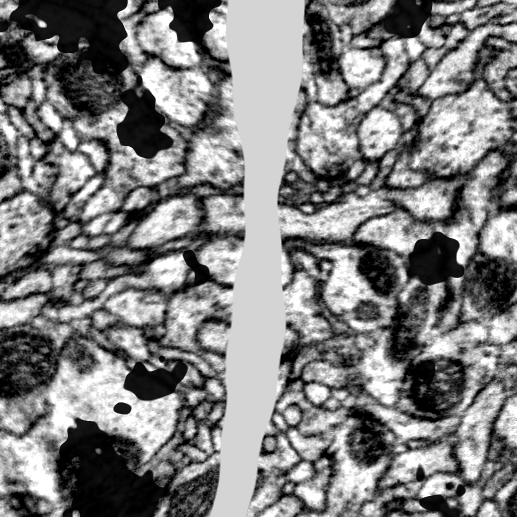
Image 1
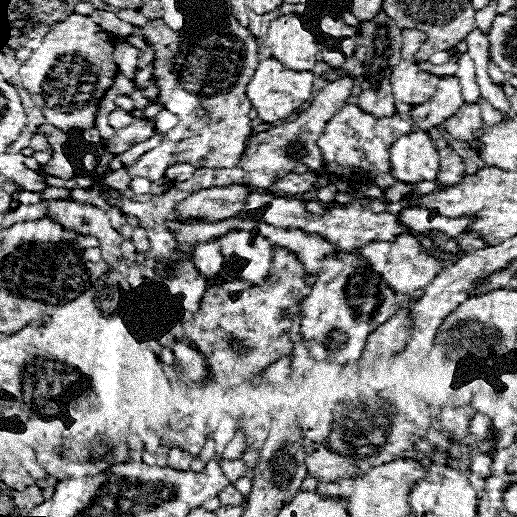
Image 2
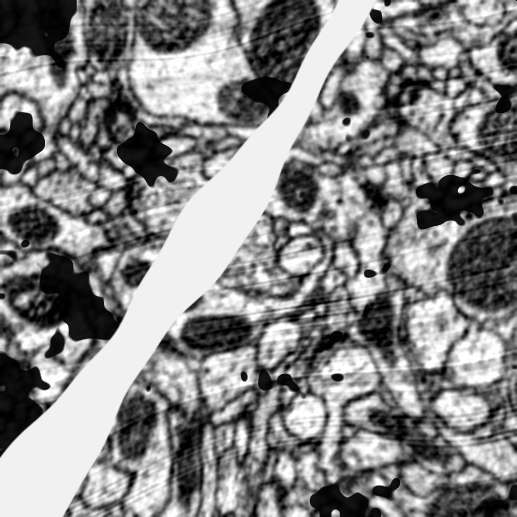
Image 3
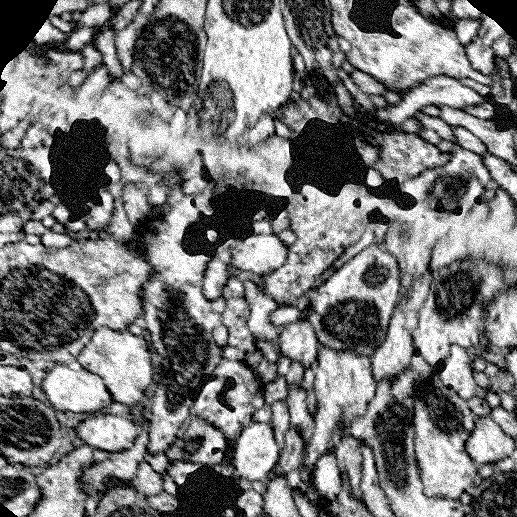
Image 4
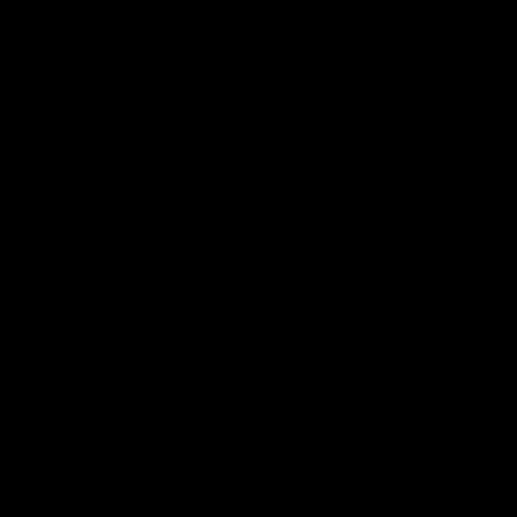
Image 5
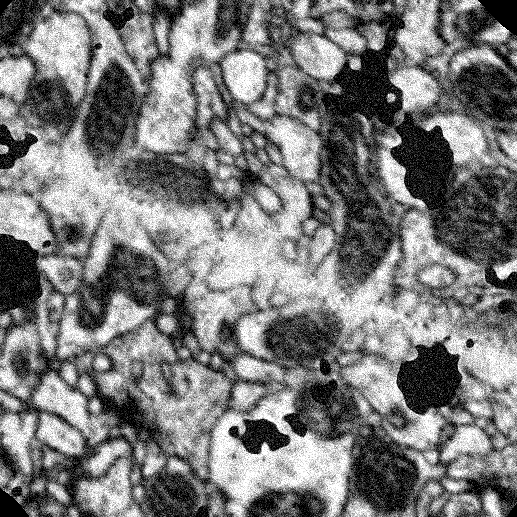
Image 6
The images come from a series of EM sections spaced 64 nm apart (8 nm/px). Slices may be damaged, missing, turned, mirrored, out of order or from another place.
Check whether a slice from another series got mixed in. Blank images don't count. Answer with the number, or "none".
none

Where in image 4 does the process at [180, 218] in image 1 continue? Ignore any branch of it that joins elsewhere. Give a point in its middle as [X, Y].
[216, 276]

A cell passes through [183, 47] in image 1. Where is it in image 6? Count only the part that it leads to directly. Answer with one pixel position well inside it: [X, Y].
[456, 139]

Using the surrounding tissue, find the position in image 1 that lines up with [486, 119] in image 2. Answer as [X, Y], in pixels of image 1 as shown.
[433, 61]

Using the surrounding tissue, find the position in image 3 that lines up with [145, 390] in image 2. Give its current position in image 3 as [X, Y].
[156, 98]

